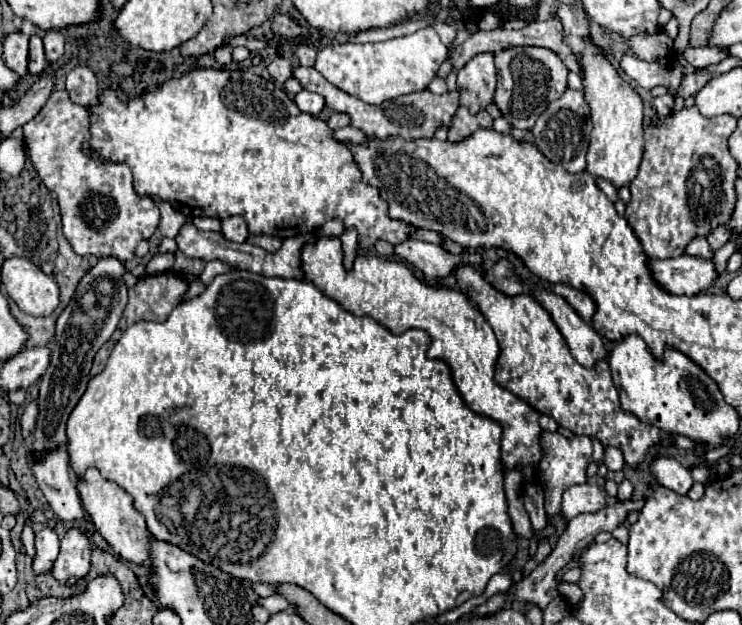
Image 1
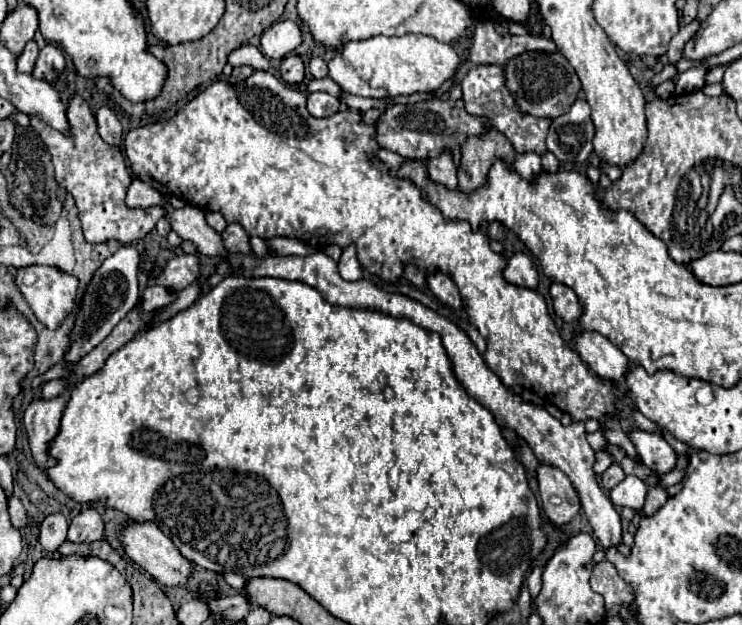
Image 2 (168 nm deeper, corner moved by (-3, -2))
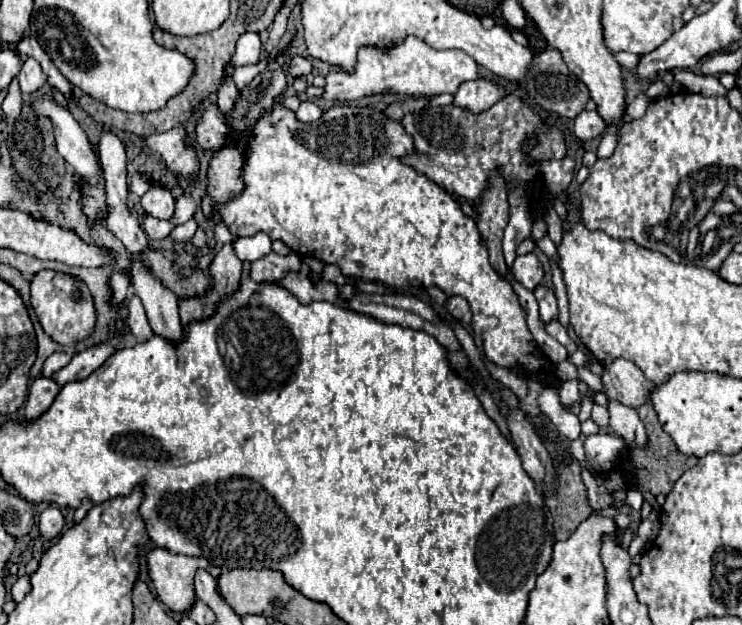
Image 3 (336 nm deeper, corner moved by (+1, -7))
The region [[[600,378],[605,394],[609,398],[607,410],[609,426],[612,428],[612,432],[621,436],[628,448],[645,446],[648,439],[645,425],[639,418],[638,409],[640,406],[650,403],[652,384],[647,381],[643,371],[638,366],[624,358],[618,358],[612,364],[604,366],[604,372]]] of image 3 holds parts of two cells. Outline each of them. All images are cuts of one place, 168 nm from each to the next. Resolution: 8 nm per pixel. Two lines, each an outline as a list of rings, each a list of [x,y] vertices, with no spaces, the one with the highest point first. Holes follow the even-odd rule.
[[[618,358],[612,364],[604,366],[600,378],[609,399],[618,400],[621,404],[635,409],[650,403],[653,386],[633,362]]]
[[[609,399],[607,410],[612,432],[621,436],[628,448],[642,447],[647,444],[645,425],[639,418],[638,409],[627,407],[618,400]]]

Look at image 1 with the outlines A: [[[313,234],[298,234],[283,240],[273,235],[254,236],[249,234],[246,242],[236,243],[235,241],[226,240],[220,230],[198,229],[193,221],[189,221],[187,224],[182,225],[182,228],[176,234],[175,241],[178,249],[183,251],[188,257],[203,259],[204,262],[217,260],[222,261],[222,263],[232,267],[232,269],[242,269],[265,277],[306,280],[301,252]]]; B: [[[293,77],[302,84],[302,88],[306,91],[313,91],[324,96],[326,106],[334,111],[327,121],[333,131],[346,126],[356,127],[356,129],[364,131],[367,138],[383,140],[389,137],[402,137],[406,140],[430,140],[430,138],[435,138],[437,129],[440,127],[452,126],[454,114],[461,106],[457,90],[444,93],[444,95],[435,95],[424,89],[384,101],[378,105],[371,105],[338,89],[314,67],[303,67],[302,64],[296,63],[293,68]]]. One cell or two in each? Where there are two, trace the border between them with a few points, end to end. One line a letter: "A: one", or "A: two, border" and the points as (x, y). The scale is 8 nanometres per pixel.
A: two, border (283, 240), (274, 252), (269, 252), (255, 243), (246, 242)
B: two, border (334, 112), (344, 112), (350, 118), (351, 125)

